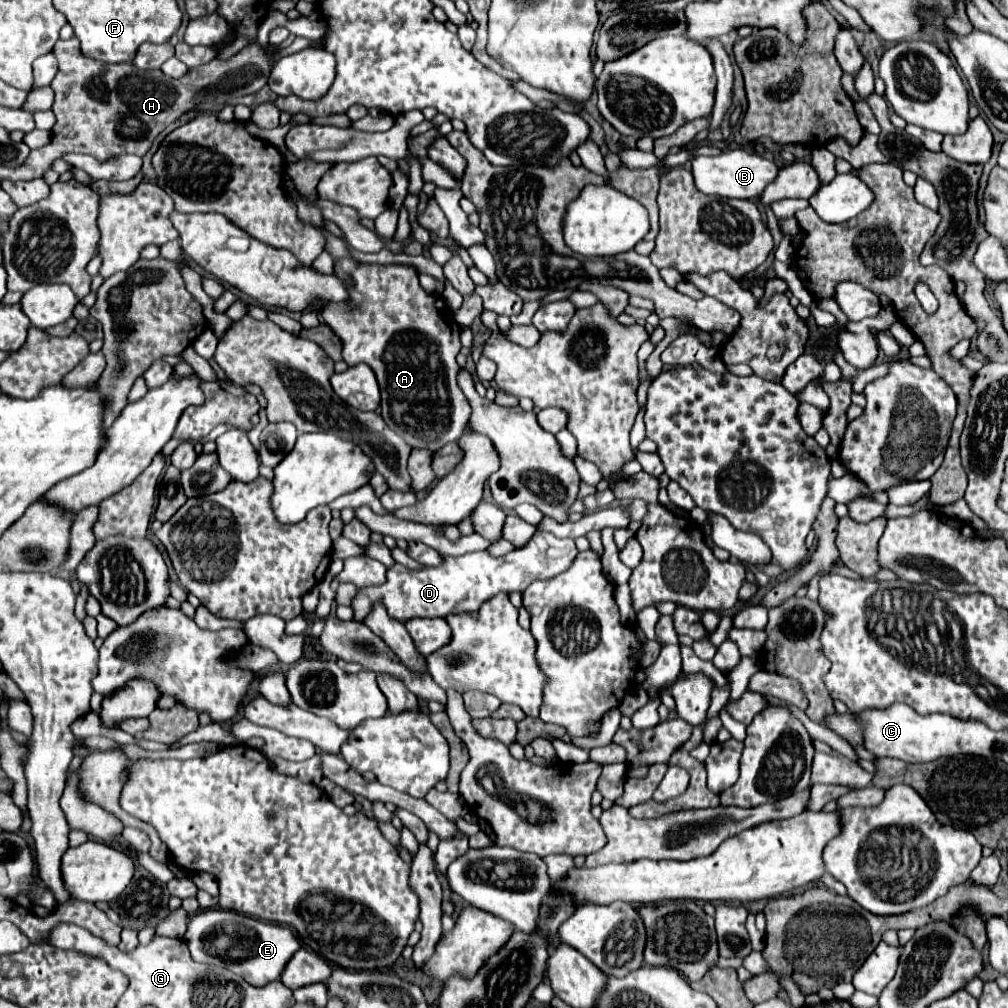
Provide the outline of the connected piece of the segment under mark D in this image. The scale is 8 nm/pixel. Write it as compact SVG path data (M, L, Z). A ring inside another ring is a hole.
M536 532L530 542L520 548L512 550L506 556L492 558L488 552L470 552L456 558L444 558L444 564L438 568L422 568L422 570L408 570L400 564L394 564L388 570L388 580L382 586L370 586L358 590L352 608L354 620L364 620L370 612L374 602L382 602L390 616L400 622L406 622L414 616L418 618L444 618L448 614L462 614L462 612L476 612L482 602L492 598L498 592L510 594L512 590L522 592L534 580L548 580L554 578L574 562L578 548L570 538L558 538L550 532Z

